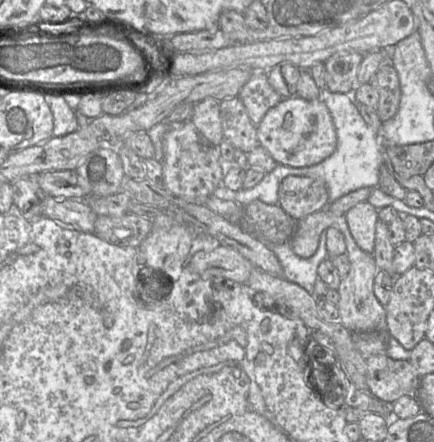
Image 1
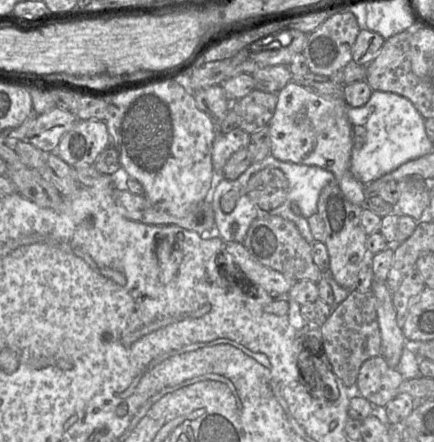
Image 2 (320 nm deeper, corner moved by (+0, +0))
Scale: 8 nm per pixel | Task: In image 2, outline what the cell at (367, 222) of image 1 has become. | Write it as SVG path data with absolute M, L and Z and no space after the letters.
M293 80L277 96L276 108L268 124L271 155L283 162L317 166L331 172L344 196L353 204L365 206L365 185L350 172L353 140L347 116L349 106L344 98L319 96Z

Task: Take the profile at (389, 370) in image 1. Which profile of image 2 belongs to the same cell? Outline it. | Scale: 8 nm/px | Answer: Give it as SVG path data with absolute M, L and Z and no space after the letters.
M383 356L366 360L359 371L354 392L367 399L376 409L384 407L398 396L402 374L388 365Z

